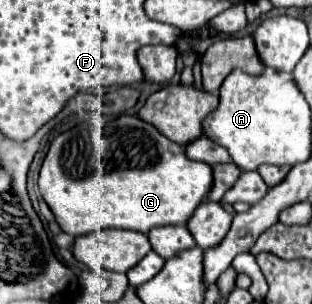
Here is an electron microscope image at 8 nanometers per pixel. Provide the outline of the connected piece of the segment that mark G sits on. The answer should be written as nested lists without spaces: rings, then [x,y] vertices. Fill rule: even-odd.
[[[128,114],[108,120],[98,118],[92,120],[92,124],[80,124],[56,136],[50,144],[38,178],[42,198],[50,206],[60,228],[70,236],[84,236],[102,228],[140,230],[148,234],[156,226],[186,224],[196,206],[206,200],[212,182],[212,168],[208,164],[190,160],[184,146],[162,136],[152,124]]]

